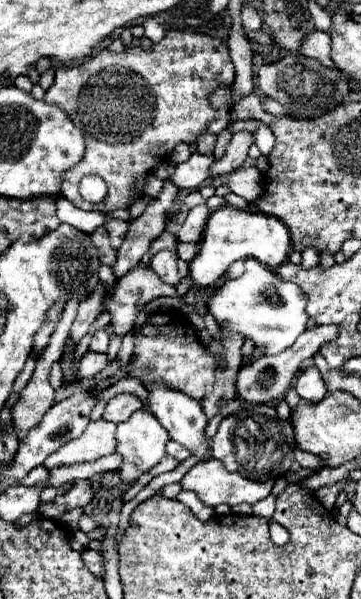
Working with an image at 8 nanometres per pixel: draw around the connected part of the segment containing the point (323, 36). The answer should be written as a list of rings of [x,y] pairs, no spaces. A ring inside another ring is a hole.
[[[314,30],[312,34],[308,34],[308,38],[304,38],[304,42],[302,42],[302,46],[300,46],[300,52],[302,52],[304,56],[318,58],[324,66],[336,68],[336,64],[334,64],[332,58],[330,58],[330,38],[328,38],[326,32]]]

